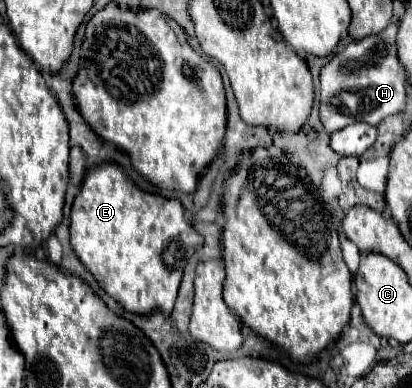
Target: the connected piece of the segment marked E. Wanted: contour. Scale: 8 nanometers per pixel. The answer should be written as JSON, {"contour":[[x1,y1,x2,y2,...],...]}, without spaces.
{"contour":[[100,163,100,167,92,167,86,173,82,189,72,205,70,241,74,253,94,275,96,283,118,305,138,315,150,315,152,311,168,315,172,311,184,267,192,253,204,245,202,235,198,235,196,229,186,221,184,207,178,199,166,199,138,189,116,163]]}

